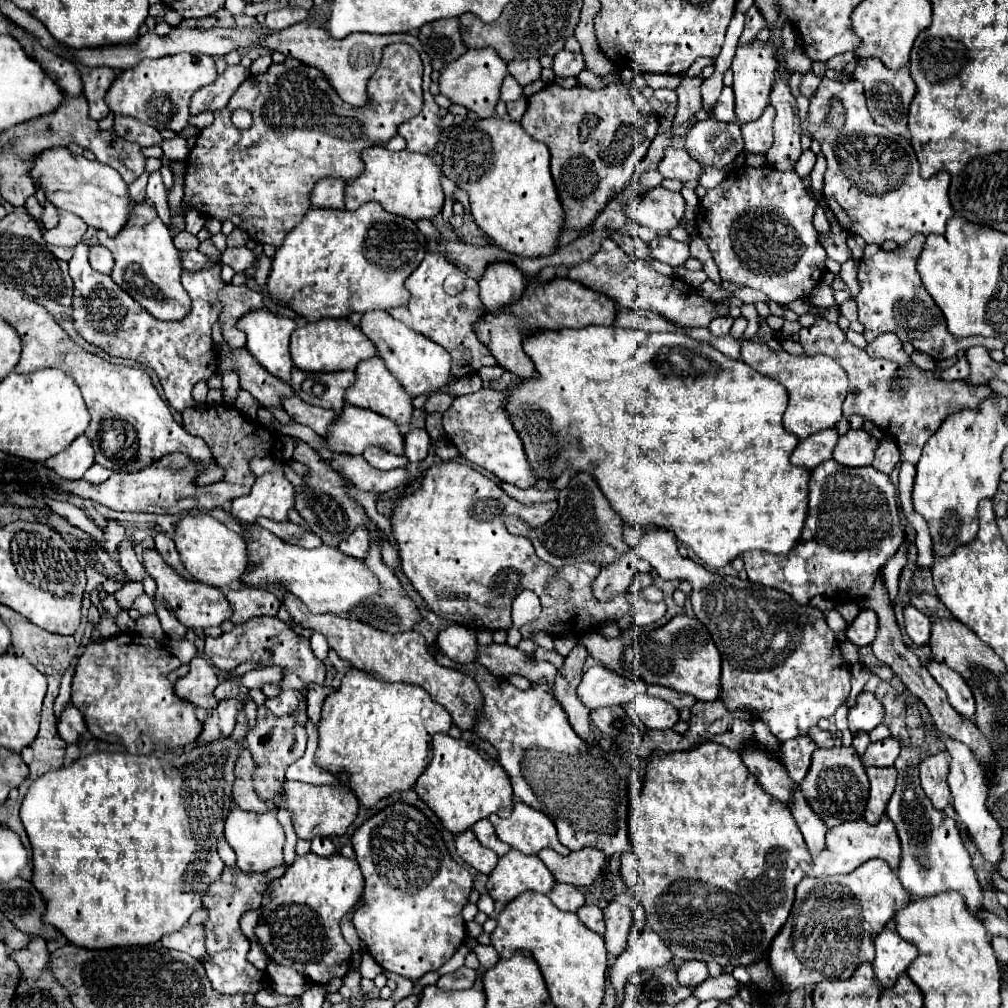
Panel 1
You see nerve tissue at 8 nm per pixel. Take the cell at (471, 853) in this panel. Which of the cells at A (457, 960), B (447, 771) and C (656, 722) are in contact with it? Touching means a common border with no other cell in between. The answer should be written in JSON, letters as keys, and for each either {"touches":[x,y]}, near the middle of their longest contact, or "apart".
{"A":"apart","B":{"touches":[462,831]},"C":"apart"}

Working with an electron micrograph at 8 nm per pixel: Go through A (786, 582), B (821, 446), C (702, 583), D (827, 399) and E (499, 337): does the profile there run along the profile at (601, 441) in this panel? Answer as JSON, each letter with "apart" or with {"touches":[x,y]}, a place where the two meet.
{"A":{"touches":[800,533]},"B":{"touches":[797,464]},"C":{"touches":[664,528]},"D":{"touches":[785,391]},"E":{"touches":[552,330]}}

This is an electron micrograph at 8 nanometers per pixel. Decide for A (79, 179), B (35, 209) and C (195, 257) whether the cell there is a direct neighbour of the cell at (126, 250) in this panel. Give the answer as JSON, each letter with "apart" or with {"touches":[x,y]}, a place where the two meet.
{"A":{"touches":[124,225]},"B":"apart","C":{"touches":[181,260]}}

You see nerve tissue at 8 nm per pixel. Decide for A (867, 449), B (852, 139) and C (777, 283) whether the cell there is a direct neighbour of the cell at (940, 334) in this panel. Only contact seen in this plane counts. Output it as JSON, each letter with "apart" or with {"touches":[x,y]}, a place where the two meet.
{"A":"apart","B":{"touches":[913,236]},"C":"apart"}

